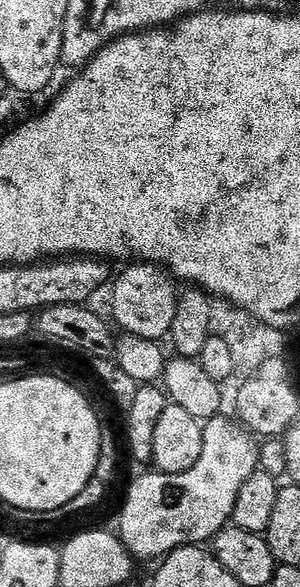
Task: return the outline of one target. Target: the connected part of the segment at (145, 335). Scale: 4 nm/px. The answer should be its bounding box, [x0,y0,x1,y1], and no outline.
[111,262,178,341]

